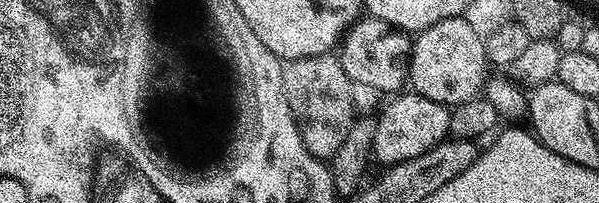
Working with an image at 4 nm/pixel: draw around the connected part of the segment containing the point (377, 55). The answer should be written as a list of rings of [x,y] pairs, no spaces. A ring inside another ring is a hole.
[[[360,17],[347,28],[338,44],[337,54],[341,69],[345,69],[352,83],[360,88],[368,87],[371,91],[391,91],[390,93],[402,92],[411,69],[412,42],[412,36],[408,32],[389,25],[389,21]]]

